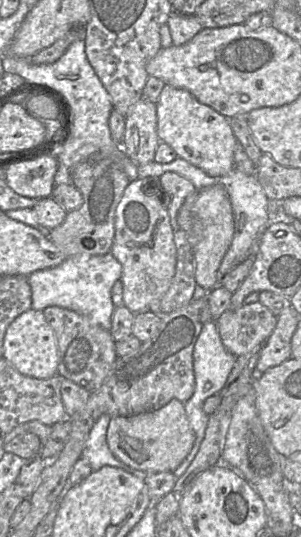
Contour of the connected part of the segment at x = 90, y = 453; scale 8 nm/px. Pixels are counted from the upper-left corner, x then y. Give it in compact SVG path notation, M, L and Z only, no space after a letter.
M103 414L97 419L89 433L80 458L86 460L93 471L103 466L112 466L123 469L141 480L145 480L146 472L129 467L118 460L110 451L106 433L111 418L107 414Z

